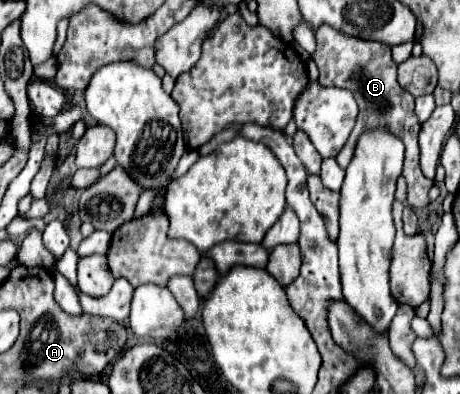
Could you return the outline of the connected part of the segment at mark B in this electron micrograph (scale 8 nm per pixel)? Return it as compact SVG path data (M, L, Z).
M321 24L317 28L317 50L313 54L313 60L319 66L319 82L323 86L337 86L351 90L359 104L359 118L357 124L337 154L337 162L341 168L347 168L353 152L355 142L365 132L365 128L385 128L393 136L397 136L405 144L405 164L403 164L403 178L407 180L407 202L411 208L425 208L429 206L429 188L433 186L433 180L425 178L419 168L419 120L415 116L415 98L405 92L397 82L397 64L391 58L391 46L373 42L373 40L357 40L357 36L343 36L343 32L337 32L335 28L329 28L327 24Z

